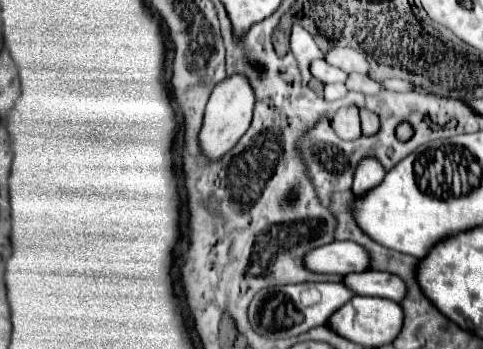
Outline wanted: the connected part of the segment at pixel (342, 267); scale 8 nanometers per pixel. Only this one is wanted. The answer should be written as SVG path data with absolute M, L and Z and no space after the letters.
M333 241L305 253L303 265L311 269L311 273L347 275L353 271L365 271L369 267L369 255L353 241Z

